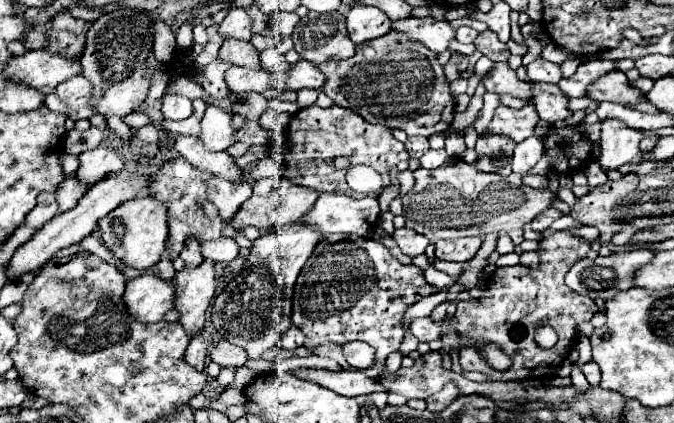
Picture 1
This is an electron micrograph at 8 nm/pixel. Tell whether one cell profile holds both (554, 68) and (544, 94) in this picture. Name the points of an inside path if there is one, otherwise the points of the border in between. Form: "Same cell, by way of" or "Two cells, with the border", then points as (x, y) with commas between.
Two cells, with the border (526, 68), (527, 75), (533, 81), (541, 83), (558, 84)

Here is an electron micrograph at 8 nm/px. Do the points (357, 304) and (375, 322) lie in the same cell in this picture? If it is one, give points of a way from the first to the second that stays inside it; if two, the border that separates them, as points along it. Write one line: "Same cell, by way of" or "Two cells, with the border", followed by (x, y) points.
Same cell, by way of (359, 318)

